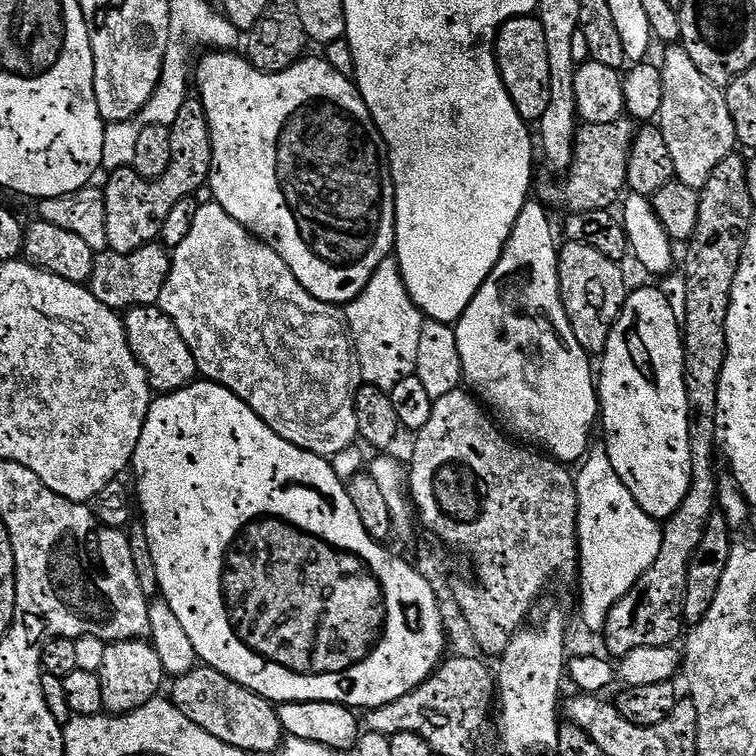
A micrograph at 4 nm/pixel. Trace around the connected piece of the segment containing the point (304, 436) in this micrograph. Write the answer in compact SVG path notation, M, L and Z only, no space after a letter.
M207 203L197 210L196 217L193 218L192 225L188 228L188 233L179 241L180 260L168 275L168 281L160 295L158 307L174 322L183 347L188 347L188 352L192 355L192 360L196 363L196 368L200 371L199 375L203 379L220 384L238 398L242 398L242 402L246 402L246 406L250 406L250 410L254 410L254 414L258 414L258 418L262 418L262 422L266 422L266 426L270 426L270 430L274 430L274 434L286 438L286 442L307 452L313 452L315 456L333 458L332 456L338 455L339 452L346 451L352 443L357 443L360 435L356 417L358 361L349 325L346 320L344 324L343 318L336 313L339 311L334 310L333 305L322 303L321 300L314 298L305 290L298 282L298 278L294 278L290 266L286 266L286 262L271 246L265 244L263 240L257 240L241 224L234 222L234 218L230 218L230 214L226 214L226 210L222 210L220 204Z

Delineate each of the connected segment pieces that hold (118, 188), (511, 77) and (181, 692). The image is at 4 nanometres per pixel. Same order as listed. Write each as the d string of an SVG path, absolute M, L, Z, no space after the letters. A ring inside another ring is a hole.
M131 166L120 168L107 179L108 185L103 185L102 191L107 212L109 249L118 256L131 256L147 244L159 241L160 231L168 220L168 208L152 197L153 181L143 180Z
M535 15L530 16L517 16L515 20L507 20L504 23L504 27L500 29L496 37L496 63L500 66L500 77L504 79L504 88L508 92L509 100L512 100L518 110L520 117L525 122L539 122L540 119L546 114L546 110L550 106L552 101L552 75L550 74L550 50L546 46L546 30L544 29L543 23L537 19Z
M198 666L193 672L179 677L170 693L170 699L182 712L185 720L194 722L205 736L213 736L230 746L238 746L245 754L272 752L281 747L286 733L280 725L279 711L272 701L263 700L246 686L226 678L218 670Z

